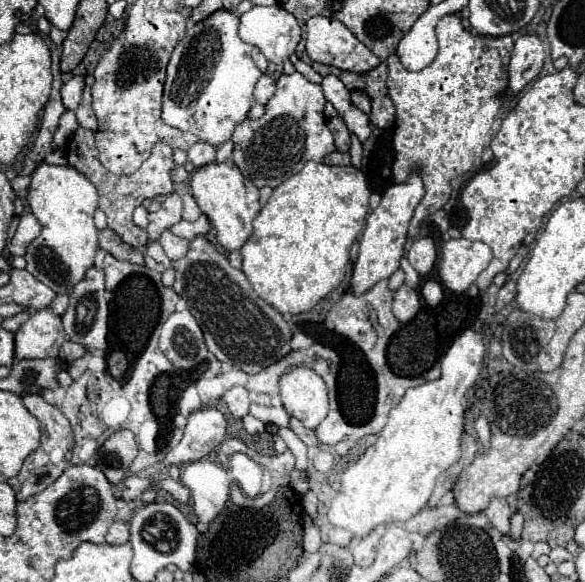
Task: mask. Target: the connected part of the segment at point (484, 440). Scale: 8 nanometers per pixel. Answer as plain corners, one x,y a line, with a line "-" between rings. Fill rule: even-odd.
480,414
478,416
478,420
476,420
476,434
478,434
478,440
480,440
480,444
482,446
488,446
488,438
490,438
490,428
488,428
488,420
486,420
486,416
484,414

